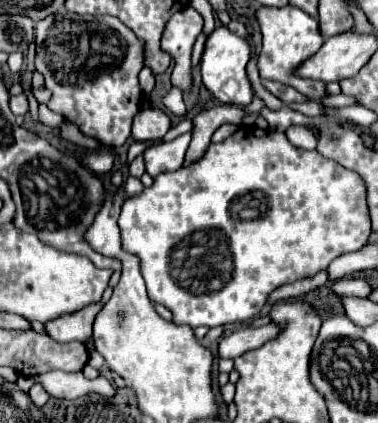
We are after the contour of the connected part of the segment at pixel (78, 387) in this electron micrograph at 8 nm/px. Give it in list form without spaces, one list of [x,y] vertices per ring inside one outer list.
[[[50,371],[34,377],[18,377],[16,385],[22,391],[28,391],[34,383],[40,383],[50,397],[60,399],[78,399],[86,393],[102,393],[102,395],[114,395],[114,387],[106,377],[98,379],[86,379],[82,373],[66,373],[66,371]]]

